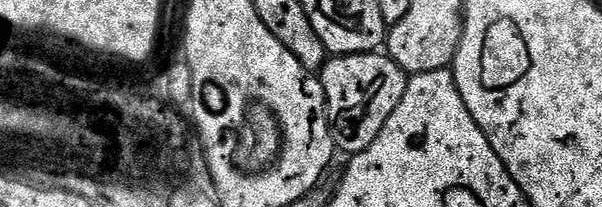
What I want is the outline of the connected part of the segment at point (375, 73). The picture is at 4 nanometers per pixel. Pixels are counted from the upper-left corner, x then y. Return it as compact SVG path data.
M384 53L329 58L320 68L318 78L324 86L324 100L328 103L328 128L332 130L332 142L348 157L374 145L374 137L382 133L382 125L386 125L390 113L398 109L398 101L402 101L409 81L404 70Z

